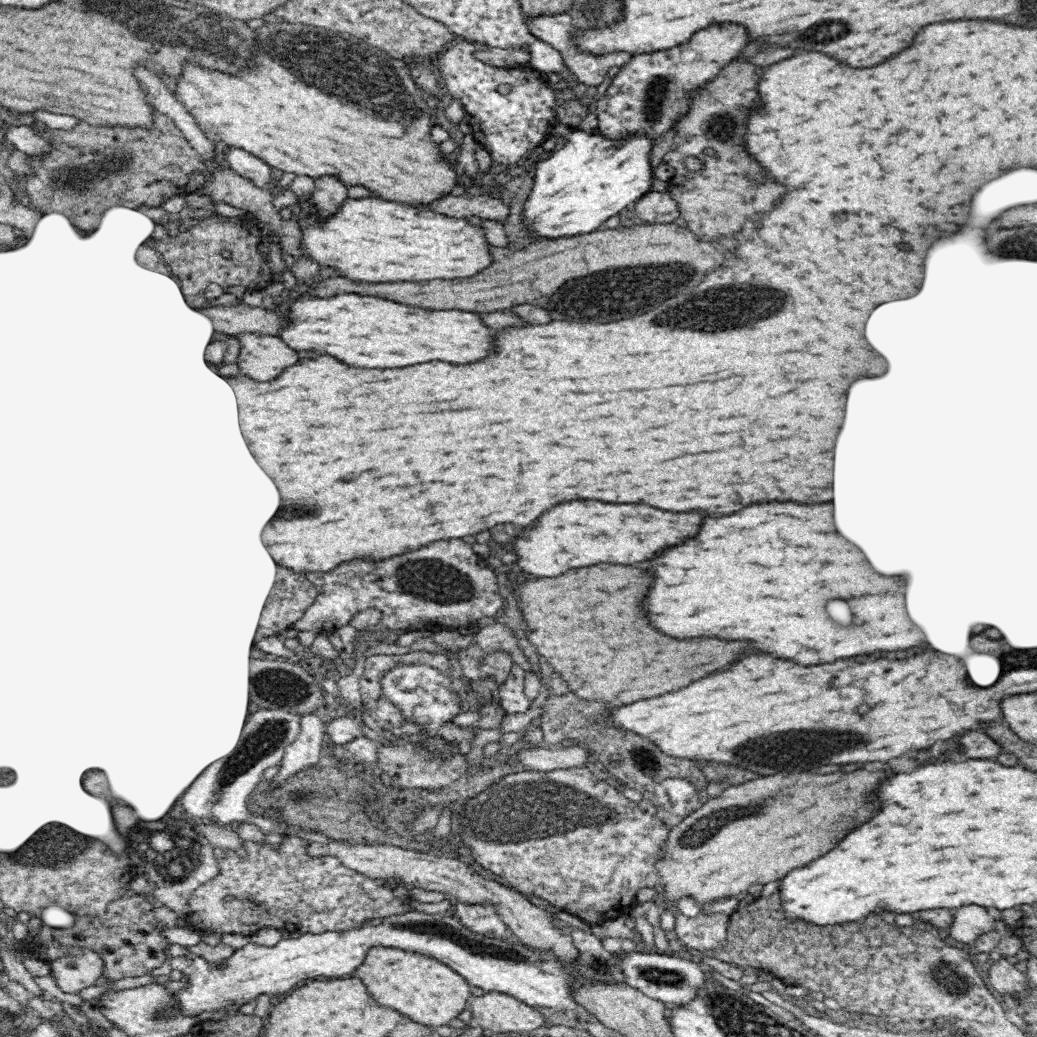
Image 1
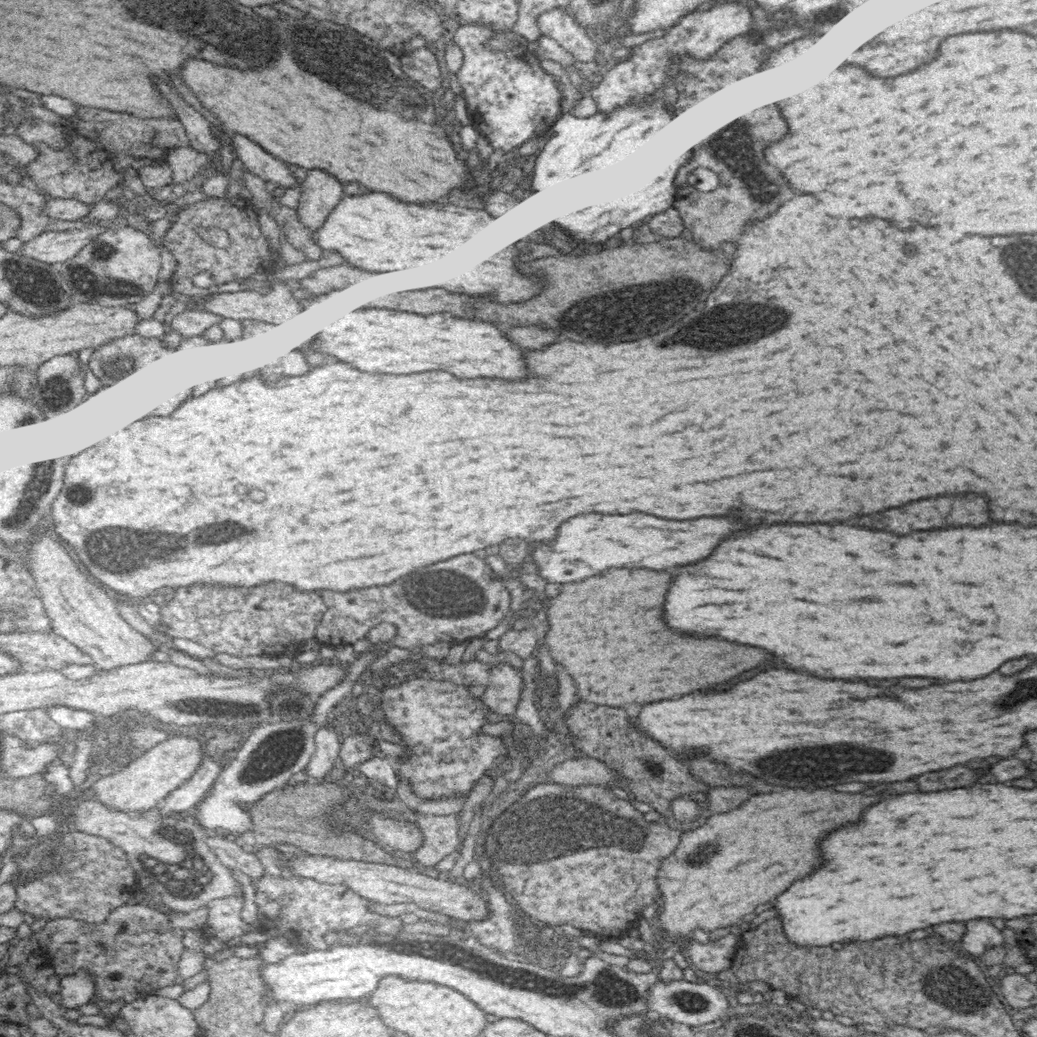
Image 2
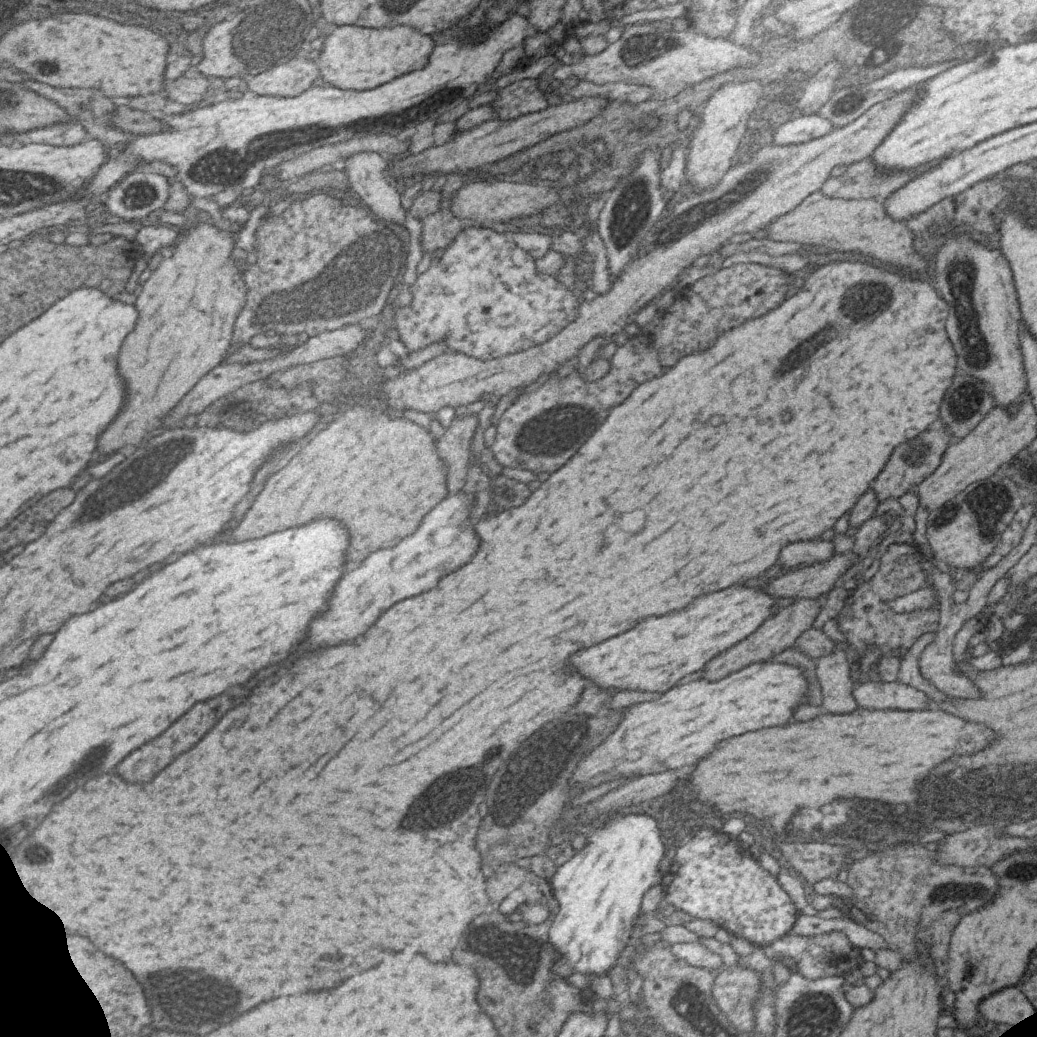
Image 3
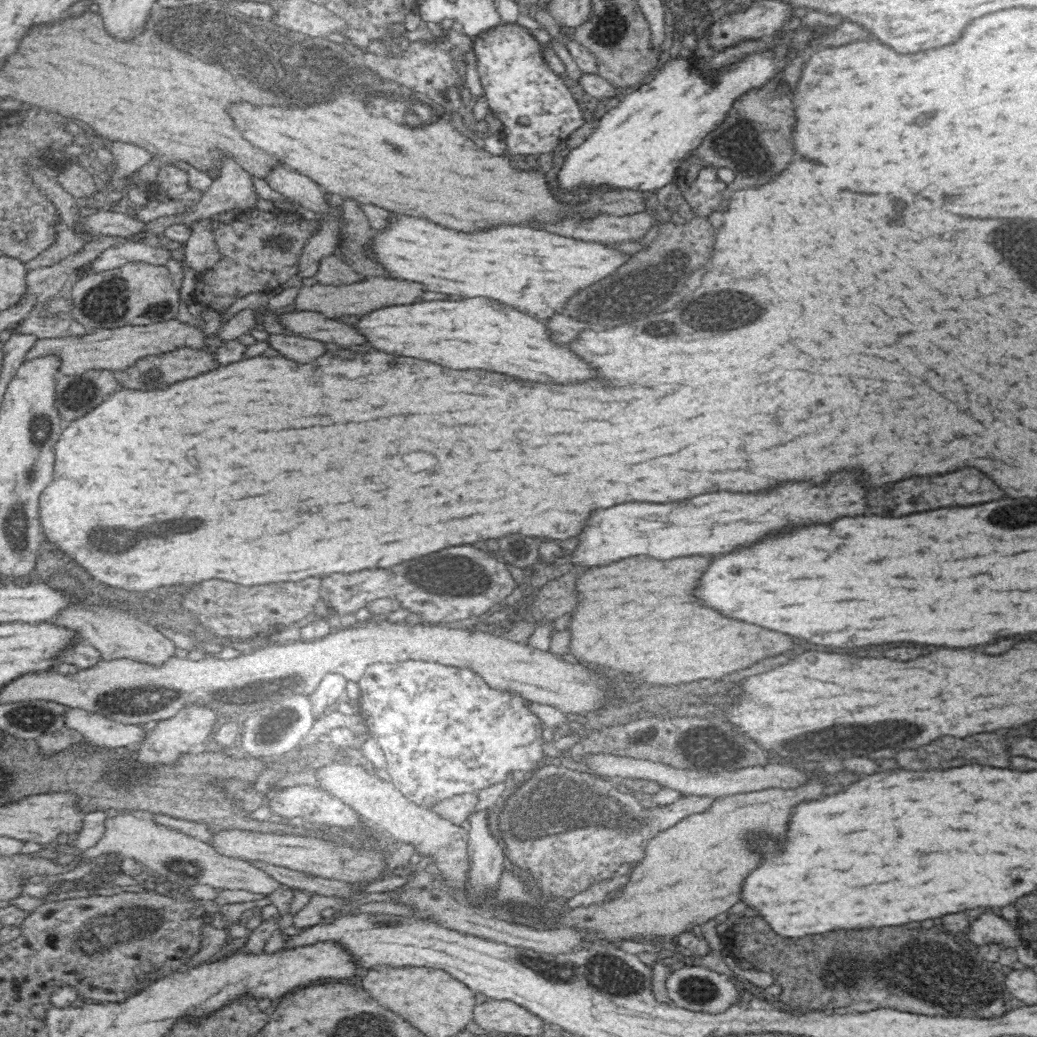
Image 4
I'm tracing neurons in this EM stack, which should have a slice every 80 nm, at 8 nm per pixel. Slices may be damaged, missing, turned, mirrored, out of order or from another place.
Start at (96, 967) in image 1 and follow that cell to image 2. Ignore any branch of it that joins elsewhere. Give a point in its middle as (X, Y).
(78, 990)

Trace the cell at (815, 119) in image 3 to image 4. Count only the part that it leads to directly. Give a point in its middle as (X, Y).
(96, 729)

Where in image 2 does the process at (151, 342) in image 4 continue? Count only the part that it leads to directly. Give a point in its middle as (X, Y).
(13, 340)

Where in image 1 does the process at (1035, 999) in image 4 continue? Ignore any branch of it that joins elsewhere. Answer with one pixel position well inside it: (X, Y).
(1004, 976)

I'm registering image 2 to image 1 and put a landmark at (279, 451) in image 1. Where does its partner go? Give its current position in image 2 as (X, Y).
(285, 463)

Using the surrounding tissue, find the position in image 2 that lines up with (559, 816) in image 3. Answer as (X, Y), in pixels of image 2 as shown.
(638, 258)

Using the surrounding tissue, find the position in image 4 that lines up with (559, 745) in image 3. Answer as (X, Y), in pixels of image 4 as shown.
(594, 301)

